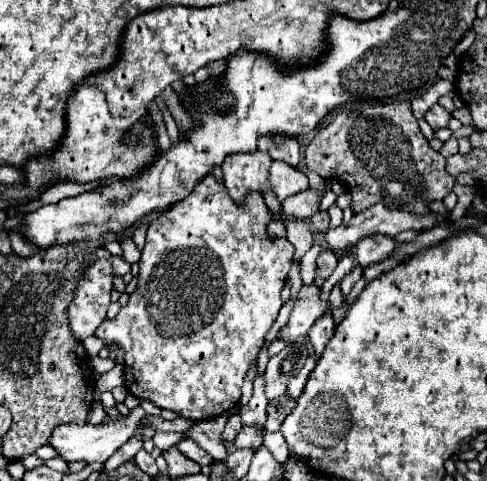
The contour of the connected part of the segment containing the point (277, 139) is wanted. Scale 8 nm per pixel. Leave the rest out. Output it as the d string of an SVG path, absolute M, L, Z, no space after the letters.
M265 135L259 139L257 149L265 151L271 155L271 159L285 161L293 167L299 165L299 143L295 137L285 137L285 135Z

